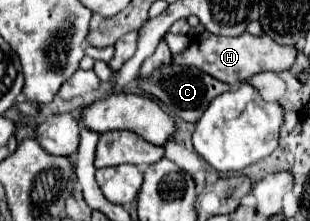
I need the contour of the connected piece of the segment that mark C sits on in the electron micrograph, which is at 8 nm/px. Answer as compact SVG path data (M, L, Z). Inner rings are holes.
M175 63L171 65L163 65L159 69L155 69L149 77L139 77L137 79L137 87L145 93L145 95L151 95L155 101L159 101L163 107L171 109L175 115L179 115L181 119L185 121L191 121L195 123L207 109L207 105L221 93L229 91L231 87L223 81L217 81L215 77L195 69L195 67L179 67ZM165 77L167 77L167 83L165 83Z

